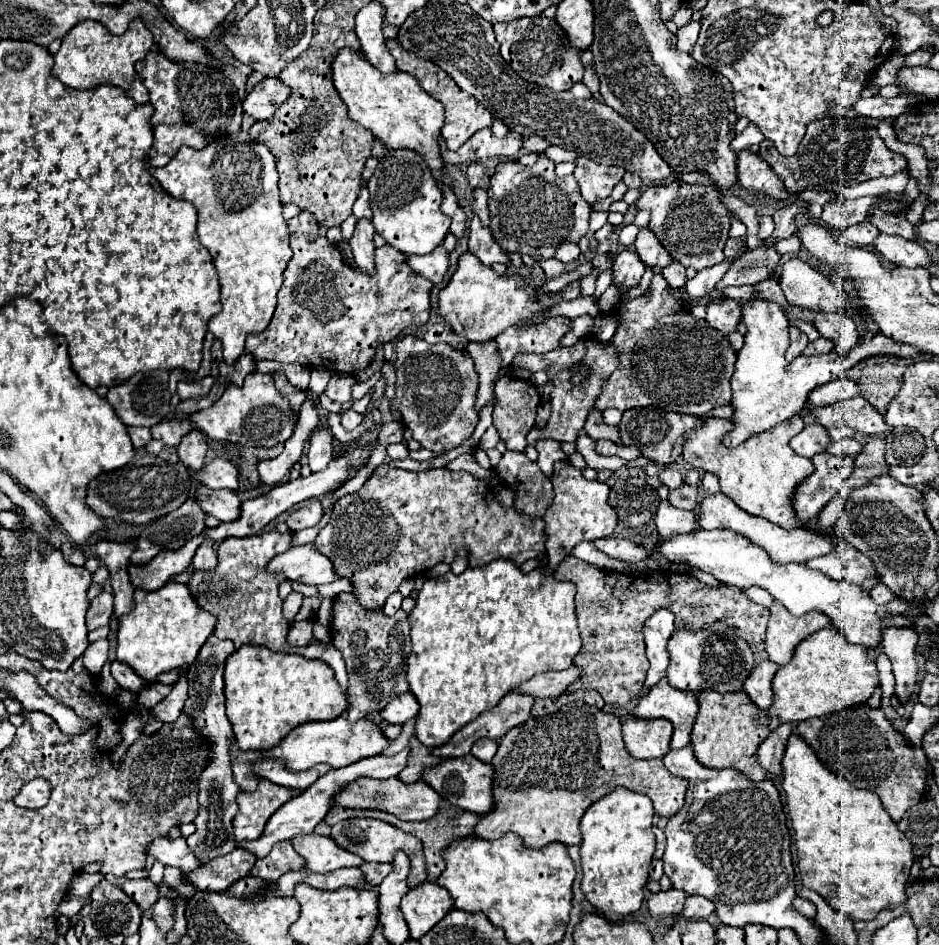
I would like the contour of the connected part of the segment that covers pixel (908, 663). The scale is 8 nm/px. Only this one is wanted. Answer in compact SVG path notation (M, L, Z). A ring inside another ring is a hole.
M888 629L882 641L882 651L892 661L892 673L896 677L896 699L900 703L910 701L918 683L914 633L910 633L910 629Z

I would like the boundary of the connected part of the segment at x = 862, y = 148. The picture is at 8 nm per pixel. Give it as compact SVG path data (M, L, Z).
M820 119L820 121L812 121L808 125L806 137L802 139L802 145L798 147L798 153L794 157L782 157L776 149L774 143L764 139L760 143L760 151L758 155L774 169L776 175L780 175L786 183L786 189L796 195L802 189L814 189L814 191L838 191L844 187L852 187L858 183L864 183L868 179L876 179L876 177L888 177L894 173L900 173L906 169L906 157L898 155L894 151L890 151L886 147L886 143L880 139L876 127L864 125L864 123L856 123L856 121L842 121L842 119Z

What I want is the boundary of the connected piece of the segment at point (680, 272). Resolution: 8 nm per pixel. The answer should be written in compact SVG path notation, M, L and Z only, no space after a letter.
M672 261L666 269L662 269L662 275L670 287L684 287L688 281L686 279L686 267L680 265L678 261Z

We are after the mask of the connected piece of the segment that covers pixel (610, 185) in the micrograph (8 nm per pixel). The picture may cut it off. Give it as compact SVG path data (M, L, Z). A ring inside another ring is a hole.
M578 157L574 163L576 163L574 177L580 185L582 197L590 205L606 199L612 193L612 189L620 183L622 175L626 173L624 169L618 169L618 167L606 167L606 165L588 161L586 157Z

